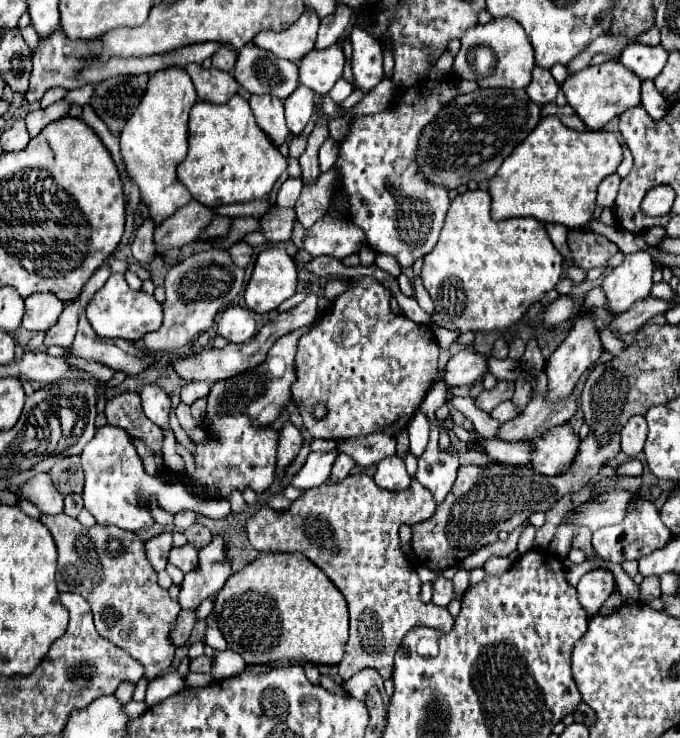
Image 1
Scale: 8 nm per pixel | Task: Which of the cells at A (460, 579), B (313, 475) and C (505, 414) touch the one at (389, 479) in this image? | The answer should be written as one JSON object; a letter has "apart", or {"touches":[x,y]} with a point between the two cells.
{"A":"apart","B":"apart","C":"apart"}

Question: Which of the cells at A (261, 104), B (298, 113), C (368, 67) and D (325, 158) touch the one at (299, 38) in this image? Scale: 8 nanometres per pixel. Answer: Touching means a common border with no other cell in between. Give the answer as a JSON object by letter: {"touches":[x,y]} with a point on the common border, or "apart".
{"A":"apart","B":"apart","C":"apart","D":"apart"}

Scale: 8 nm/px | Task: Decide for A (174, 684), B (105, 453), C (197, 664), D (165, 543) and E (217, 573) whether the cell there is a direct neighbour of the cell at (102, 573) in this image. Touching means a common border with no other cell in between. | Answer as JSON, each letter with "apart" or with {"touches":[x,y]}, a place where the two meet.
{"A":{"touches":[159,675]},"B":{"touches":[116,526]},"C":"apart","D":{"touches":[148,559]},"E":{"touches":[179,603]}}

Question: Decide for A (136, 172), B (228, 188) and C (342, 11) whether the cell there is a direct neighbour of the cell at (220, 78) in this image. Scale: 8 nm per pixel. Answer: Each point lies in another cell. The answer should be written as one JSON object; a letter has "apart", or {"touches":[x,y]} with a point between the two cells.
{"A":{"touches":[192,82]},"B":{"touches":[217,102]},"C":"apart"}

